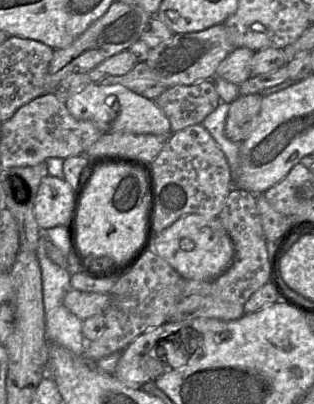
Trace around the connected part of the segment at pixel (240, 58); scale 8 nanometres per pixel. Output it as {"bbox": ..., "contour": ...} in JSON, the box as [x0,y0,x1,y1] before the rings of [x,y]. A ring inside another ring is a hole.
{"bbox":[215,47,254,85],"contour":[[[246,47],[233,49],[217,67],[215,77],[240,85],[253,75],[251,61],[254,53]]]}

